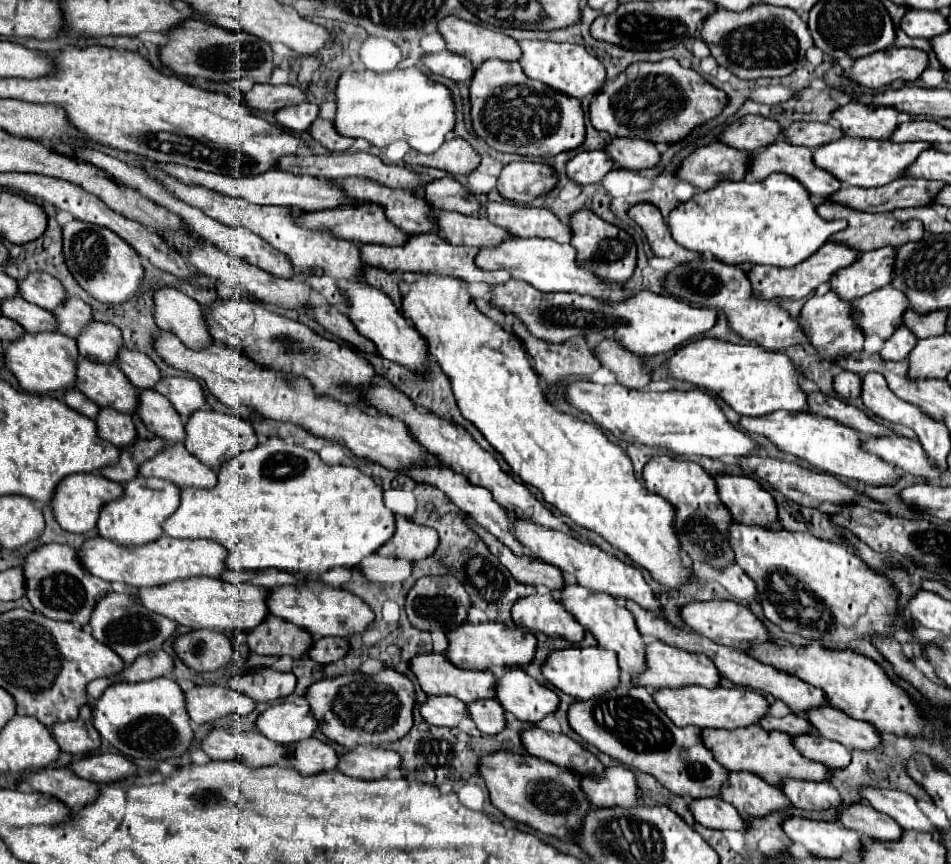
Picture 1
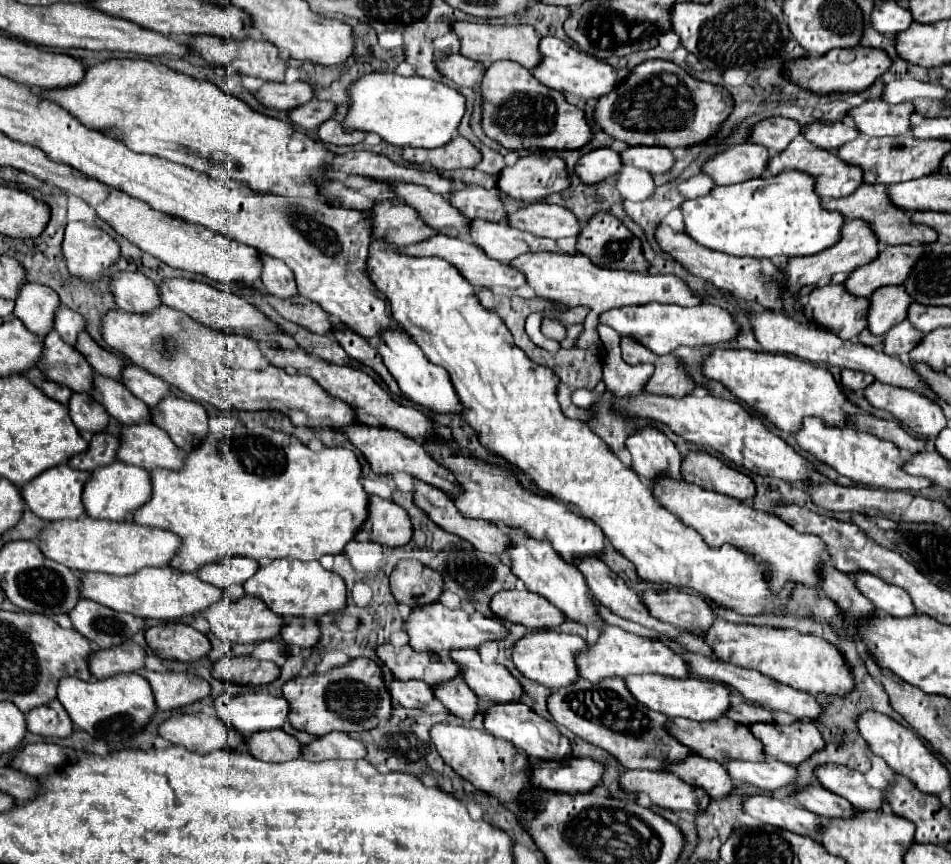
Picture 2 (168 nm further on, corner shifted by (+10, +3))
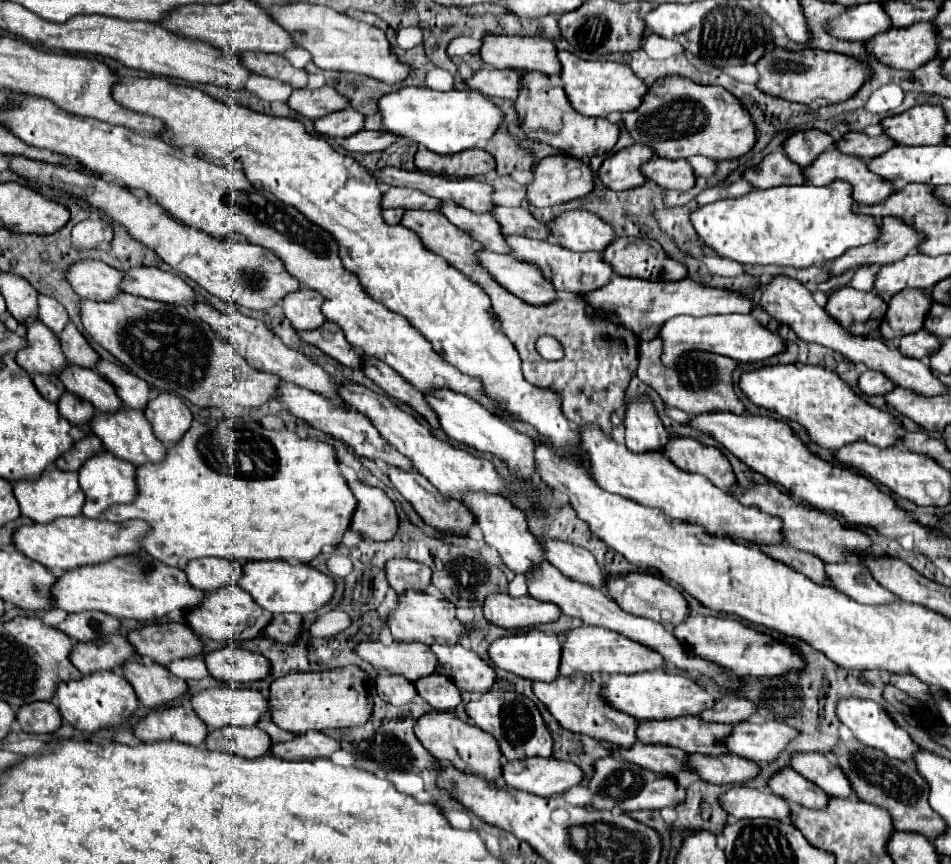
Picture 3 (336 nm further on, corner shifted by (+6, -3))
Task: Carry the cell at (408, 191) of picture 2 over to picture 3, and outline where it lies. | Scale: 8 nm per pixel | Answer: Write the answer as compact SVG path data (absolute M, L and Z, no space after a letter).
M440 201L440 213L448 217L450 223L456 227L468 231L472 239L478 239L478 243L484 249L490 249L494 253L508 253L508 245L504 241L504 235L500 233L500 225L492 219L492 215L476 215L474 211L468 211L452 201Z

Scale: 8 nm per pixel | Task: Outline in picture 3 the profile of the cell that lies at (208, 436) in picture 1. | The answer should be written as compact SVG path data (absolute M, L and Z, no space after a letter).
M158 393L144 409L144 415L150 421L154 435L166 445L178 443L194 419L184 401L172 393Z

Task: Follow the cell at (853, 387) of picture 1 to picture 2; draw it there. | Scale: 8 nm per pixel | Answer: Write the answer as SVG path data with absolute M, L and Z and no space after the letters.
M842 369L842 385L852 391L864 391L868 385L872 385L876 379L868 373L852 371L852 369Z

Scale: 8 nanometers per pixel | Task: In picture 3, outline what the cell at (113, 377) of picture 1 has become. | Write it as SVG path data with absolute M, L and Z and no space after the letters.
M30 319L26 329L28 347L16 355L16 363L30 375L60 375L68 367L68 361L60 351L58 337L38 319Z

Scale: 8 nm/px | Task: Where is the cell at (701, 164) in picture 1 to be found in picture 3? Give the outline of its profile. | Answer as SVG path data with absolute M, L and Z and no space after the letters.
M782 151L766 155L758 165L742 171L742 179L746 179L754 189L770 189L778 185L800 185L802 173L796 163L792 163Z

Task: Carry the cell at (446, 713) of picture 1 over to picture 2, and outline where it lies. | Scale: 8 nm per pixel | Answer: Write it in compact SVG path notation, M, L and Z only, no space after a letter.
M394 679L388 687L392 701L396 701L402 707L422 707L424 703L434 699L434 693L430 689L430 685L426 685L424 681L398 681Z

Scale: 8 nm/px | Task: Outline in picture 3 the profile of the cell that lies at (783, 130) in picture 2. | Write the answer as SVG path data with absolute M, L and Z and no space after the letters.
M804 129L788 135L782 149L788 155L788 159L804 167L812 163L816 155L820 155L830 145L834 145L834 139L828 133L822 133L818 129Z

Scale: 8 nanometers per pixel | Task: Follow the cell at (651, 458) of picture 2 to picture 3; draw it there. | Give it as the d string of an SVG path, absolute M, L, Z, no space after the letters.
M650 399L630 403L624 415L624 427L626 427L626 447L634 453L646 451L662 453L664 445L670 439Z

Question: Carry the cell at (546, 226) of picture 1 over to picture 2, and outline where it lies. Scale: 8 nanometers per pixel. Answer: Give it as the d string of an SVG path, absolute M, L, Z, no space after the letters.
M534 203L518 209L516 213L508 215L508 223L536 237L548 237L556 241L564 237L578 237L582 229L582 223L570 209L550 203Z

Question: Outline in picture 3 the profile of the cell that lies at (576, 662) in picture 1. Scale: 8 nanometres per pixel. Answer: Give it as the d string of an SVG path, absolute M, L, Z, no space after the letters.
M532 629L528 633L518 633L518 635L508 635L498 641L494 641L488 649L488 655L492 663L500 669L506 669L518 677L530 679L530 681L552 681L558 677L560 669L560 651L562 651L562 641L556 635L546 635L538 629Z

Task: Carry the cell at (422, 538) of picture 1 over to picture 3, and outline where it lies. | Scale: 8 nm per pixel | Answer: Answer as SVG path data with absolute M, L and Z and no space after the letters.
M350 483L350 489L358 499L358 509L352 517L350 529L372 541L394 539L400 527L394 501L382 489L364 483Z

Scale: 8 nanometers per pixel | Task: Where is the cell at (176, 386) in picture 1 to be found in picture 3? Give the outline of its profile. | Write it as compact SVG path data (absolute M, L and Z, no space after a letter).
M100 361L96 371L112 383L112 387L116 389L118 397L122 399L122 403L130 409L140 409L144 411L144 407L148 405L148 399L150 399L150 385L136 377L134 373L122 369L120 365L112 363L112 361Z

